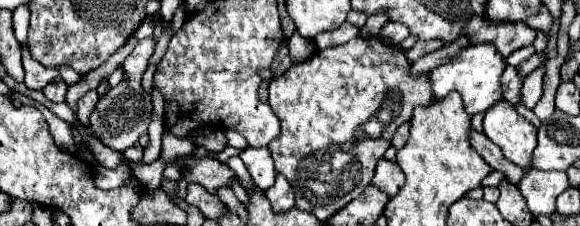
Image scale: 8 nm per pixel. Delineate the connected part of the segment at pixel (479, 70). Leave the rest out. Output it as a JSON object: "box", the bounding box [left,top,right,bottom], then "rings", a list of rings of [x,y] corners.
{"box":[431,44,507,116],"rings":[[[473,44],[471,48],[461,50],[455,58],[451,58],[447,64],[435,68],[431,72],[433,80],[433,94],[435,98],[445,98],[451,90],[457,90],[465,102],[465,110],[473,116],[477,112],[485,112],[491,108],[497,100],[503,98],[503,86],[501,86],[501,76],[505,70],[507,62],[505,58],[493,48],[493,44]]]}

